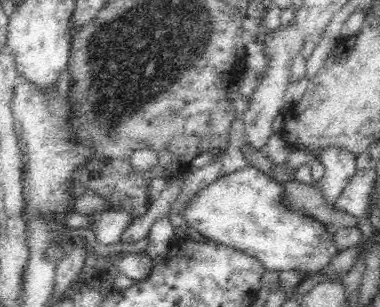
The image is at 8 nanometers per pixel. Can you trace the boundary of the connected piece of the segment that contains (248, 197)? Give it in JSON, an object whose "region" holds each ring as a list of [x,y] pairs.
{"region":[[[248,166],[236,173],[222,175],[204,189],[197,191],[183,209],[181,216],[200,235],[255,257],[268,271],[292,270],[298,273],[320,271],[339,252],[334,243],[334,229],[305,213],[288,209],[283,204],[284,190],[282,184],[269,174]]]}

